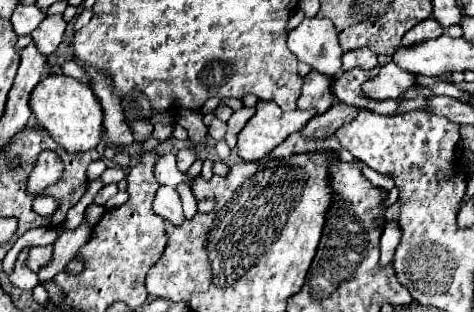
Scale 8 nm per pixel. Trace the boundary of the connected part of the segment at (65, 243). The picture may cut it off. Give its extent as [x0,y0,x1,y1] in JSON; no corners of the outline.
[37,218,91,282]

